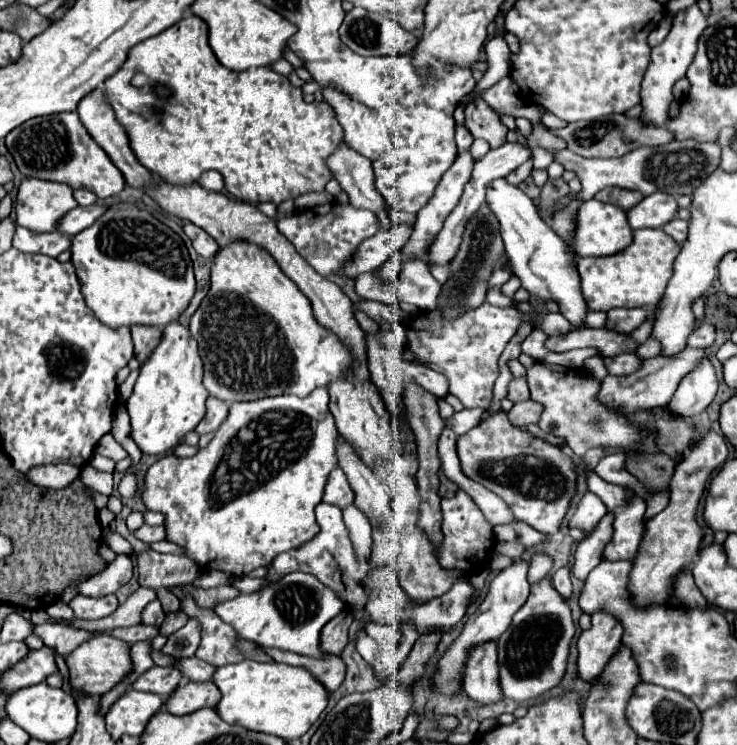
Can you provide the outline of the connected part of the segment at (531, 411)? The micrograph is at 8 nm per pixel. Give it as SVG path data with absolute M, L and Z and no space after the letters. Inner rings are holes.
M532 399L528 401L520 401L516 403L510 411L508 411L508 419L514 427L526 427L526 425L532 425L540 419L542 415L542 405L540 403L534 403Z

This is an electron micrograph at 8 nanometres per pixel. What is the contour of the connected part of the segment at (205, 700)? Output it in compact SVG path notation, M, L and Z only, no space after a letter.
M186 681L180 683L176 691L168 697L166 709L174 715L186 715L202 707L214 707L218 701L220 701L220 691L212 681L206 683Z

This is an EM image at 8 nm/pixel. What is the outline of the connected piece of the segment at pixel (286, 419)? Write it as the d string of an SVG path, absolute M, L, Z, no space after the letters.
M314 389L306 399L300 399L294 395L282 395L282 397L268 397L268 399L258 399L258 401L250 401L250 403L248 401L246 403L234 403L230 407L226 421L220 425L220 429L216 431L214 439L210 441L210 445L206 449L200 449L194 457L188 457L188 459L168 455L168 457L162 457L160 461L156 461L146 473L144 489L142 489L140 497L148 509L160 511L166 515L166 521L164 521L166 531L168 531L166 539L174 541L176 545L182 545L186 549L186 555L190 559L194 559L202 569L218 569L218 571L226 571L226 573L236 575L236 577L248 575L250 571L254 571L258 567L270 565L276 559L276 555L290 551L290 549L296 549L296 547L304 545L306 541L310 541L320 531L316 517L314 517L314 509L322 501L330 471L334 471L338 467L336 447L338 447L340 435L334 427L334 419L330 415L328 401L330 401L330 397L328 397L326 389Z

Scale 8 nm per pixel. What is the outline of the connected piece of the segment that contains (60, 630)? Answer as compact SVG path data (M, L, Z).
M46 623L46 625L36 625L34 627L34 633L42 637L42 641L48 645L48 647L56 647L56 651L66 657L68 651L76 649L80 643L84 643L86 639L90 639L93 635L99 632L80 631L80 629L72 629L72 627L66 627L66 625L52 625L52 623Z

